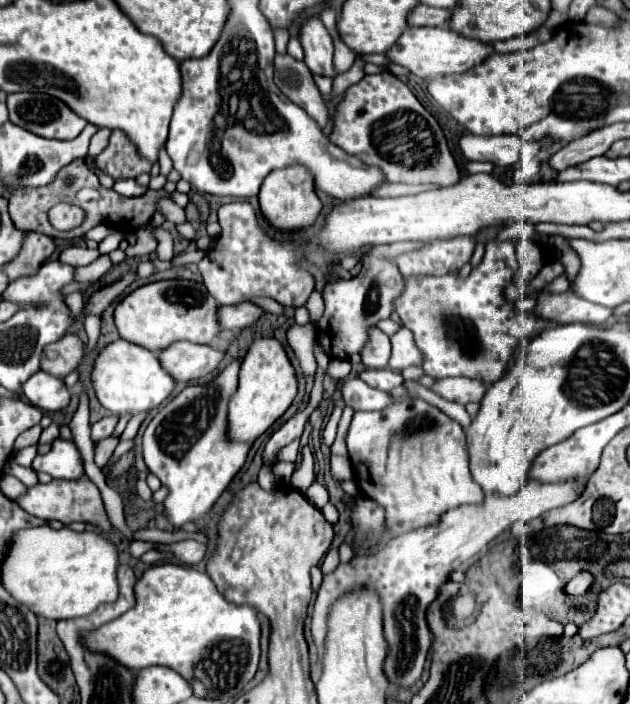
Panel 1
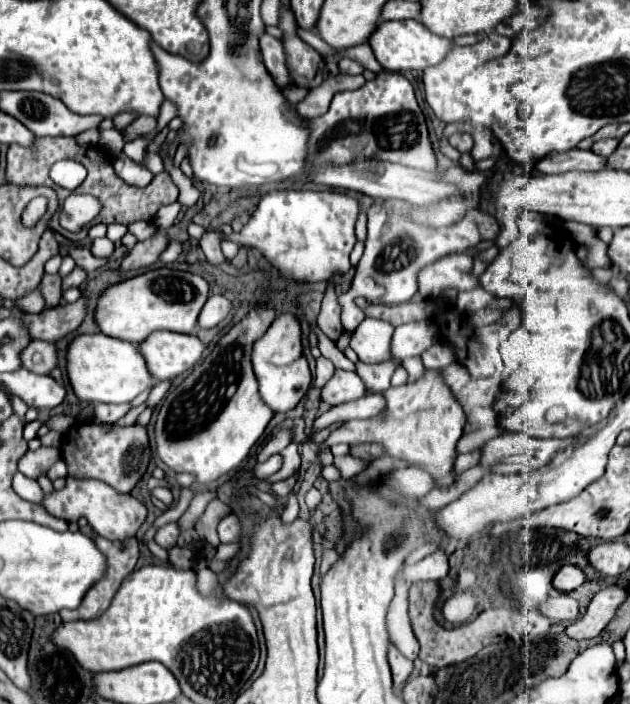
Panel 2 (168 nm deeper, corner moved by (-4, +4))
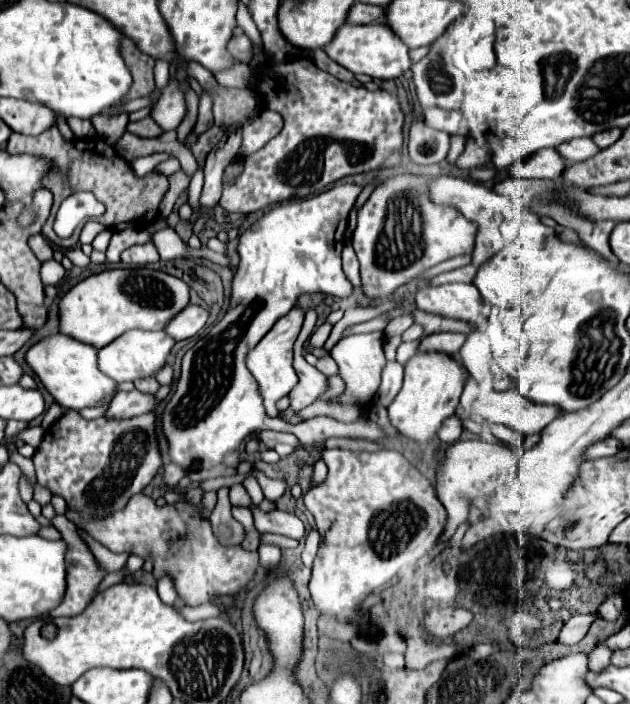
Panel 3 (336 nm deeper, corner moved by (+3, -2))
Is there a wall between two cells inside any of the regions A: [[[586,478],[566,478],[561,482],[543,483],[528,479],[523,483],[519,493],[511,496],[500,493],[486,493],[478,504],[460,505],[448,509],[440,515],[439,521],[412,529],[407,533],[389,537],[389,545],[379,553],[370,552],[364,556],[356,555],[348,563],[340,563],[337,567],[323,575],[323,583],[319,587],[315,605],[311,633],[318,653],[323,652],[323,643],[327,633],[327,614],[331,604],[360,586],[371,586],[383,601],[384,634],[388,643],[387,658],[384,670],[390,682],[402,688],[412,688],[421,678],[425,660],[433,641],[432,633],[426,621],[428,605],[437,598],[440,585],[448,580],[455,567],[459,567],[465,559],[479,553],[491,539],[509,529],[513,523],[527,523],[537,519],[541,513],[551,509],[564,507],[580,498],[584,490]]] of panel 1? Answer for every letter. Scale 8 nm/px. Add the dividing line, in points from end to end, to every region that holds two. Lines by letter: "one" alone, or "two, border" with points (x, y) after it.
A: one

